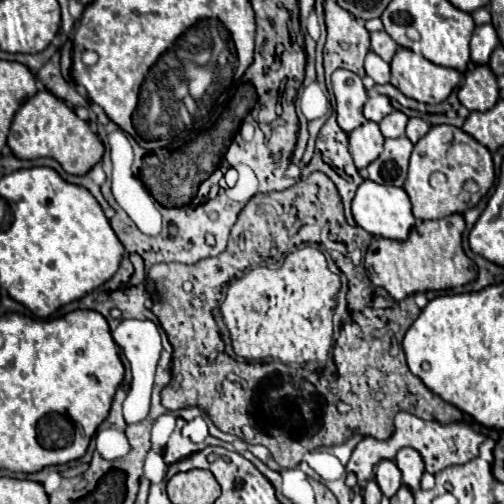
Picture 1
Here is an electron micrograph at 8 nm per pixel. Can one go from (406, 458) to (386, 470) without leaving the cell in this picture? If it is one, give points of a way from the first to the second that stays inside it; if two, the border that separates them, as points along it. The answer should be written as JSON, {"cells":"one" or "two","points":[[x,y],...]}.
{"cells":"two","points":[[395,461],[396,466],[398,466],[398,470],[400,470],[400,472],[402,473],[403,485]]}

